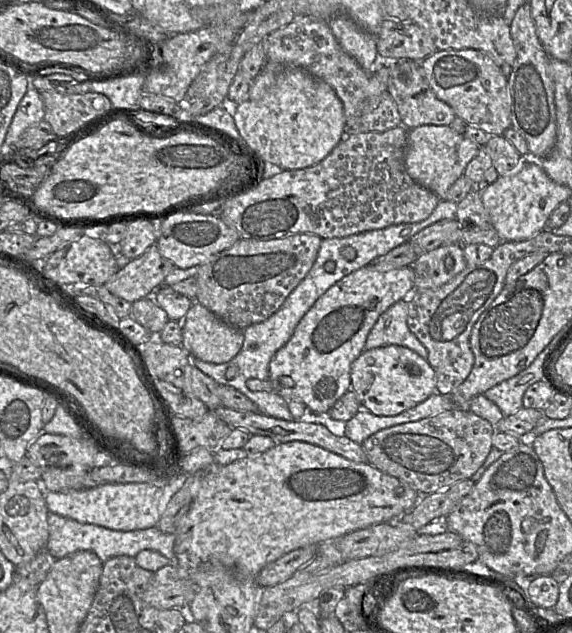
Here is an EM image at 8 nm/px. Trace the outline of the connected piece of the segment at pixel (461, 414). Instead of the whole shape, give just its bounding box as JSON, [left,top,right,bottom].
[363,409,496,496]

